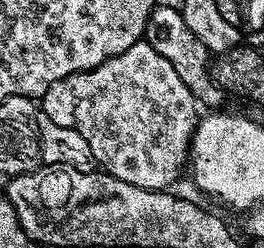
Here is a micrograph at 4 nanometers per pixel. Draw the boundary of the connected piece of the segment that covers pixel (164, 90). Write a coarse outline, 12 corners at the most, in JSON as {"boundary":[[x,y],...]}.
{"boundary":[[146,40],[57,80],[41,113],[125,184],[166,191],[201,117]]}

